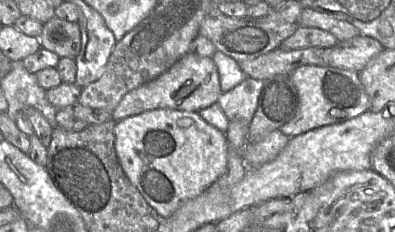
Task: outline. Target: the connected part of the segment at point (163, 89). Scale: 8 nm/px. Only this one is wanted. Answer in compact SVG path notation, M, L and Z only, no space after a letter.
M189 51L154 80L129 91L112 113L115 122L154 109L198 112L218 102L222 94L219 73L212 57Z

